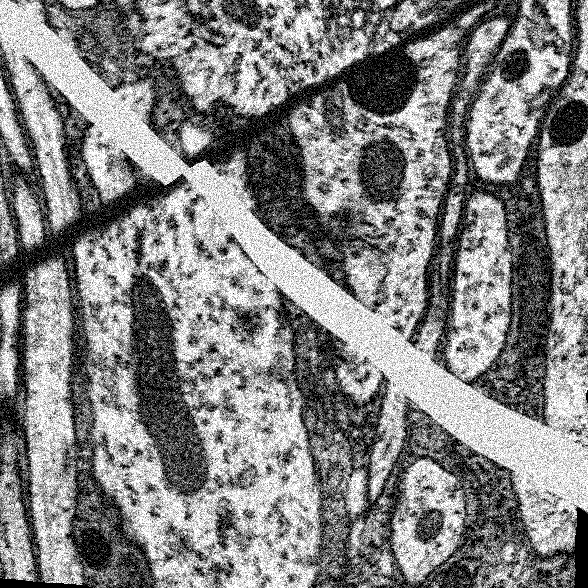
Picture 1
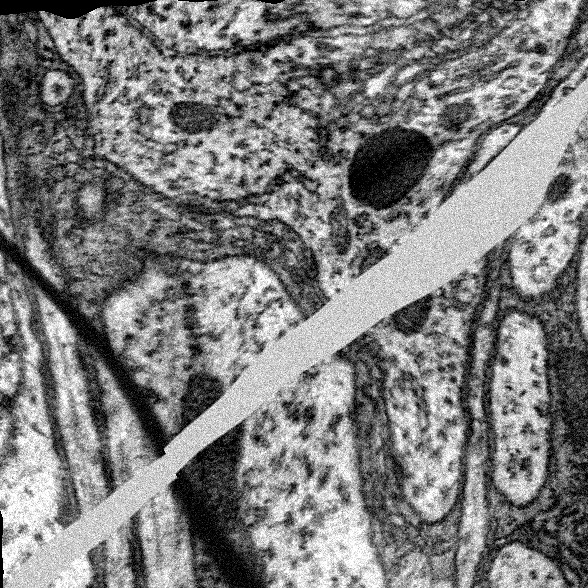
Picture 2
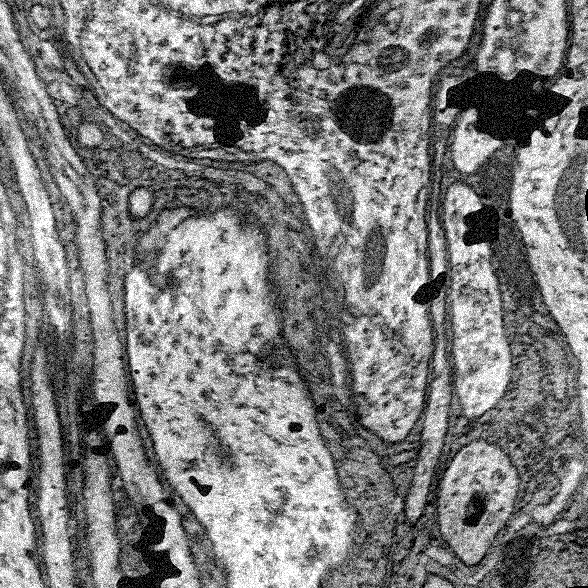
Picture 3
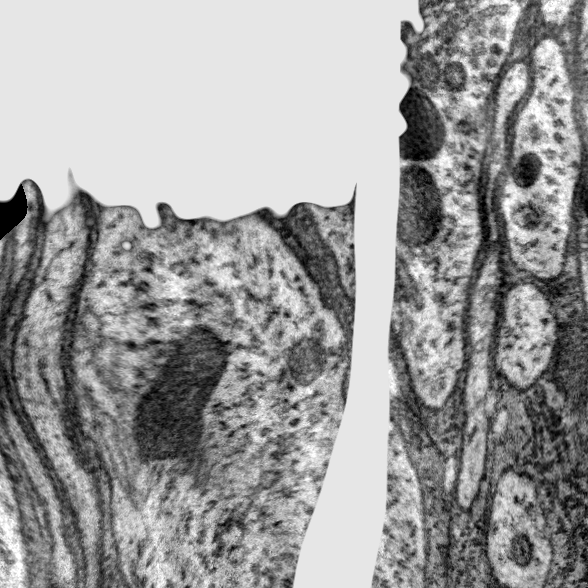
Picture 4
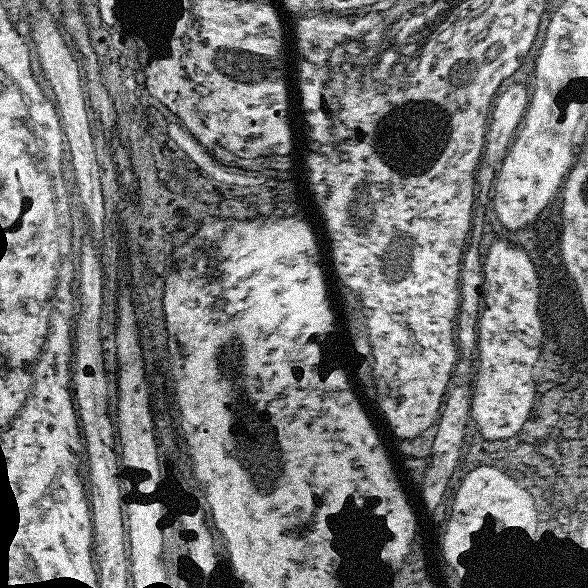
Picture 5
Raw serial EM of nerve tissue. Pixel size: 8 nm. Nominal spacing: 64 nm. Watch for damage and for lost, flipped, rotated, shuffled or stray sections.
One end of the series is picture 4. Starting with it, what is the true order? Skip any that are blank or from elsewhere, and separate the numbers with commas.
4, 1, 2, 5, 3

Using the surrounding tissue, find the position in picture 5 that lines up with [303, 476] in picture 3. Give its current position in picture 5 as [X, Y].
[350, 476]

